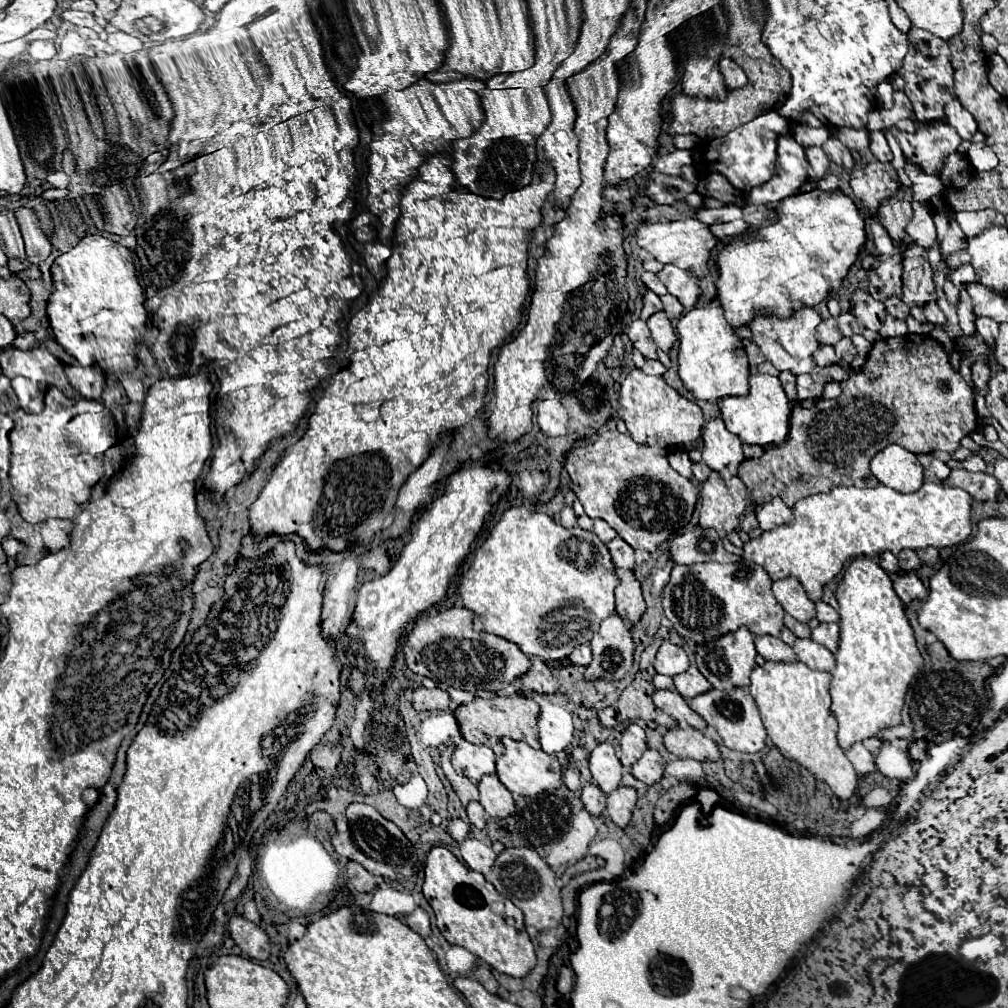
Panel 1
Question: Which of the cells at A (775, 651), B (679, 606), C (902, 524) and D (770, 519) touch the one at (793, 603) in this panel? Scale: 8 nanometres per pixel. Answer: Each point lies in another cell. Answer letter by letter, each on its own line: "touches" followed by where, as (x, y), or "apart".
A: apart
B: touches (776, 599)
C: touches (800, 584)
D: apart

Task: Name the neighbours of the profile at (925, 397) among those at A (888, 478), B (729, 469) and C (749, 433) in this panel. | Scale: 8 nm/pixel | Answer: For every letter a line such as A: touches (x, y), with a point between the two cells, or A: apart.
A: touches (881, 450)
B: touches (739, 466)
C: touches (787, 434)

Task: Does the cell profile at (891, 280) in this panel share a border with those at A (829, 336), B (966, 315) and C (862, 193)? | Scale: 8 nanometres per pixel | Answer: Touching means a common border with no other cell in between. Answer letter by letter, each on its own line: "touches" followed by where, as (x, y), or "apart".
A: apart
B: apart
C: apart

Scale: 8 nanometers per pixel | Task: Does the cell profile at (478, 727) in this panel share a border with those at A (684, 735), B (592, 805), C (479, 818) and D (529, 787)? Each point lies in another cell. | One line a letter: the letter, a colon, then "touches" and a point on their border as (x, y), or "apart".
A: apart
B: apart
C: apart
D: touches (515, 740)

